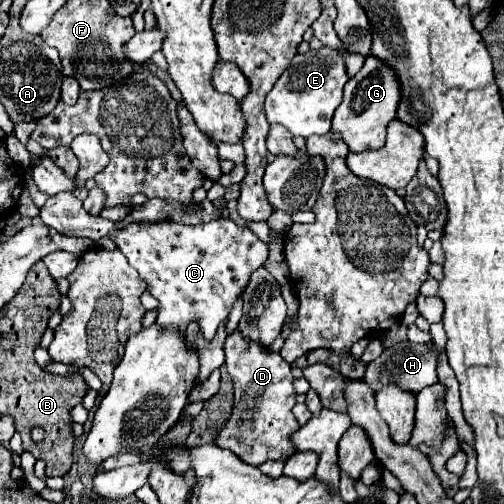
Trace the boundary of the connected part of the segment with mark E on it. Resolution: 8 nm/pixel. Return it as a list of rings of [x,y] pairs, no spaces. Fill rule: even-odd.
[[[320,47],[318,51],[308,51],[296,55],[282,77],[276,81],[272,91],[266,95],[266,117],[270,123],[284,125],[292,135],[324,135],[330,131],[330,121],[336,107],[342,103],[342,89],[350,75],[344,63],[344,51],[332,47]]]

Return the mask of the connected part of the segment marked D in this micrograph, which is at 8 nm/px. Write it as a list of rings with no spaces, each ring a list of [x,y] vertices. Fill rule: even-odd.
[[[238,327],[226,337],[224,343],[226,369],[234,383],[234,411],[224,427],[216,433],[216,445],[220,449],[230,449],[238,459],[248,465],[262,465],[264,461],[286,461],[296,453],[292,435],[300,429],[292,407],[296,405],[296,393],[292,387],[290,365],[266,347],[248,341]],[[262,403],[262,407],[260,407]],[[256,409],[262,409],[260,413]]]

